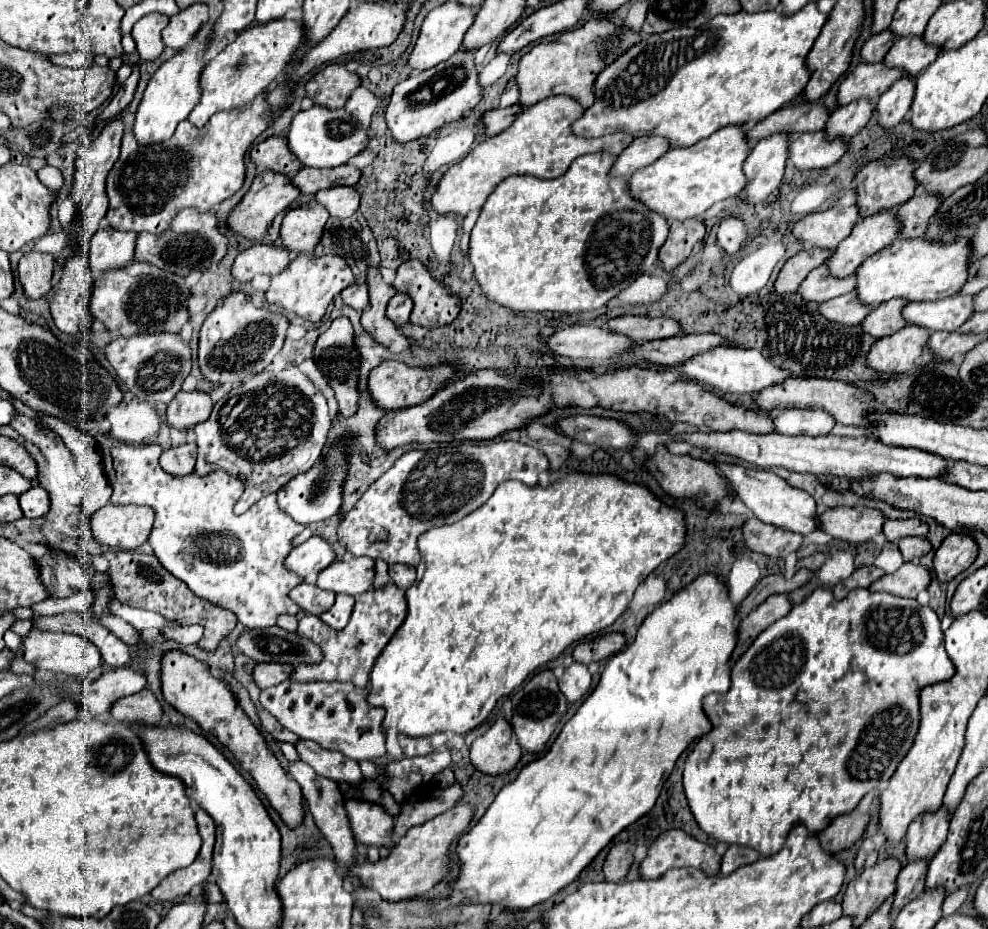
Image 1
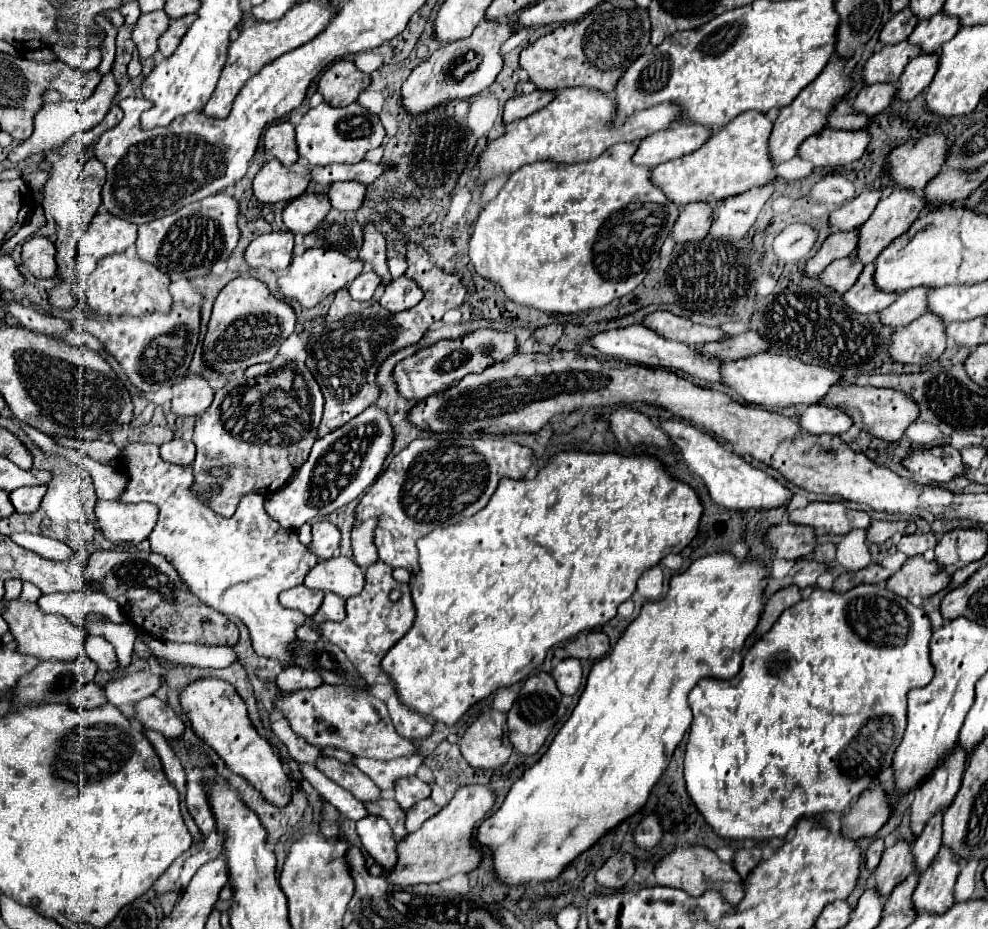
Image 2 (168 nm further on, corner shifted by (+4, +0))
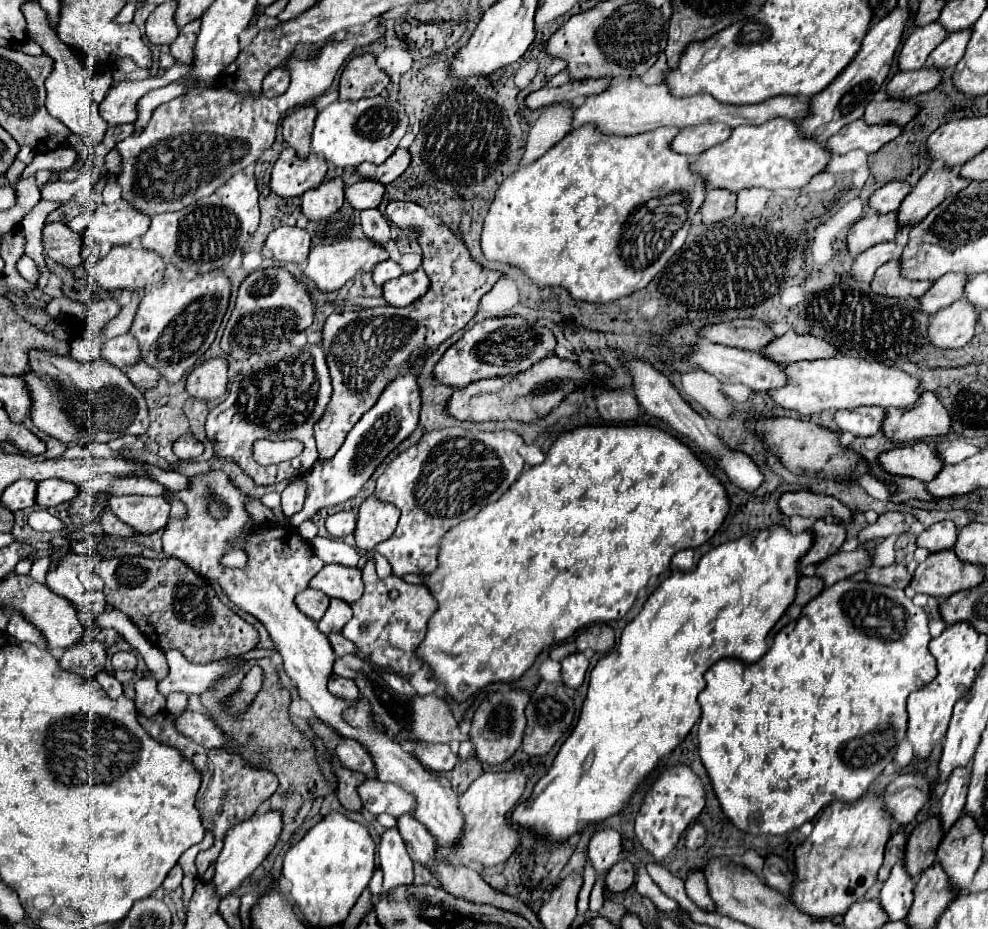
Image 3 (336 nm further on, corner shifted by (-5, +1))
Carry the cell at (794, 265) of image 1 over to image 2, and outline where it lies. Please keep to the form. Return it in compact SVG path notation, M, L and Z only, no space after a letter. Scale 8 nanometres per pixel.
M858 228L848 230L848 232L830 234L824 240L822 248L818 250L818 254L812 260L808 260L806 274L808 276L818 276L830 262L854 254L856 248L858 248Z

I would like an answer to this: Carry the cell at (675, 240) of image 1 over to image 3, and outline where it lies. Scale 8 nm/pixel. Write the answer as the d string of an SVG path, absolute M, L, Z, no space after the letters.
M709 189L705 201L701 205L701 223L711 225L723 221L735 213L735 199L737 195L725 189Z

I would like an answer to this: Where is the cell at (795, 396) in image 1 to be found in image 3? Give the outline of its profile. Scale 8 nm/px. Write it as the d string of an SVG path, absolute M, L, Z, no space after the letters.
M923 391L911 409L887 409L887 421L883 421L883 433L893 443L945 435L949 429L951 417L947 409L929 391Z

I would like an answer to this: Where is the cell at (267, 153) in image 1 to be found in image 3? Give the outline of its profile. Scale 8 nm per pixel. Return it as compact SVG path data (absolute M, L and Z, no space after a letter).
M313 105L299 107L291 115L283 119L283 141L287 147L295 149L299 157L309 155L309 139L313 131L313 121L317 117L317 111Z

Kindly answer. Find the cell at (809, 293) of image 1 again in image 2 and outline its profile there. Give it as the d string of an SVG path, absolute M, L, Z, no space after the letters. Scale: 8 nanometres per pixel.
M852 254L848 258L840 258L840 260L832 262L820 274L820 278L822 278L822 282L826 282L826 286L830 286L830 288L838 290L840 294L844 294L854 286L854 282L858 280L862 268L864 268L864 264L860 262L860 258L856 254Z

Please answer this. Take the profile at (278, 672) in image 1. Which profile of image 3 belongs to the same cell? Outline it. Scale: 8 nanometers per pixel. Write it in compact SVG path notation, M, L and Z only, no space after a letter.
M329 677L327 689L335 695L335 697L343 697L345 701L355 701L359 697L359 691L355 687L355 683L351 679L343 679L343 677Z

